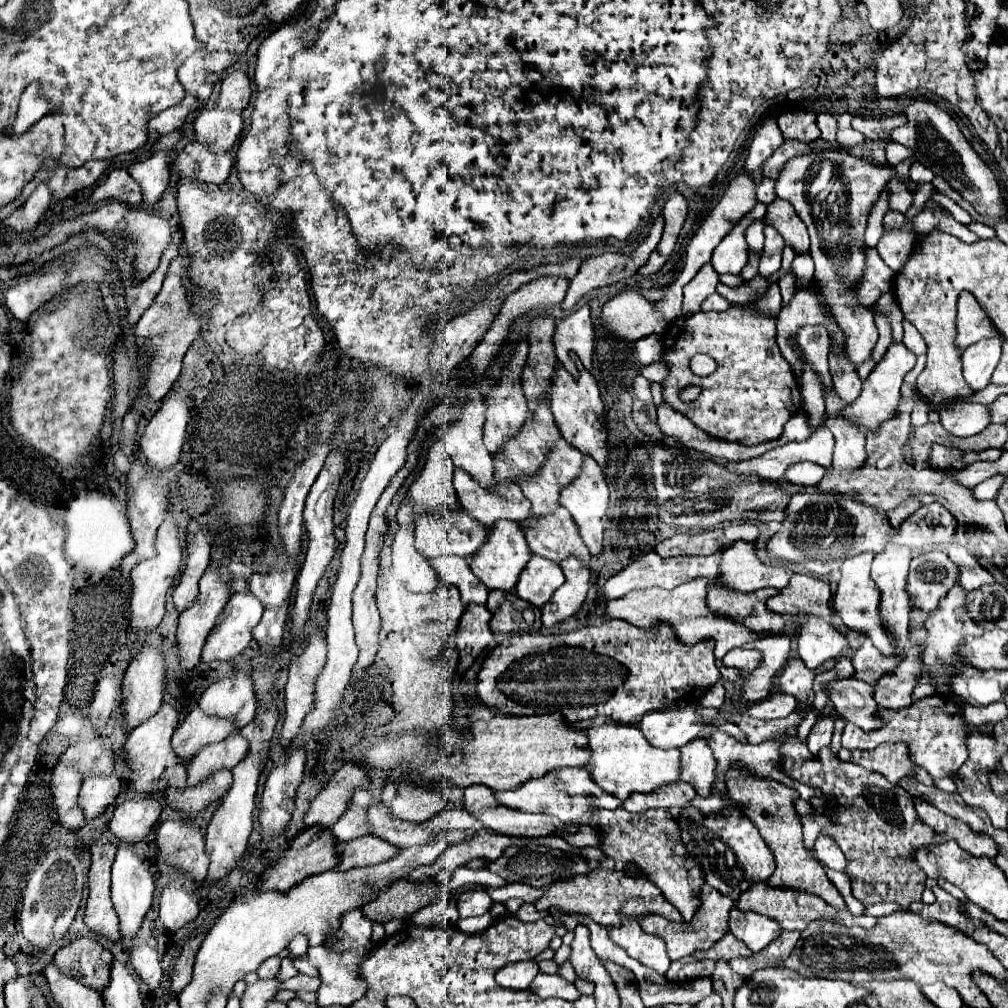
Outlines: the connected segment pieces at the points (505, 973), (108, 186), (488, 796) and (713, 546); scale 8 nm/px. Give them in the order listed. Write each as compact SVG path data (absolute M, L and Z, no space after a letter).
M519 961L519 963L511 963L505 965L497 975L497 983L503 987L511 987L511 989L529 989L529 983L535 979L535 975L539 973L539 965L535 961Z
M113 169L107 175L107 179L99 183L89 197L91 203L107 199L117 199L121 203L137 207L141 203L141 189L125 169Z
M471 785L465 789L465 807L471 815L479 815L481 811L493 809L497 811L501 805L495 799L497 791L491 791L491 787L483 787L483 785Z
M713 531L689 535L679 533L655 545L655 551L663 557L677 557L677 555L711 555L721 549L721 539Z

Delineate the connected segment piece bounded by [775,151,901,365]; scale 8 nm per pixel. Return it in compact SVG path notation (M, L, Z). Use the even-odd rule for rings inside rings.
M823 151L823 153L809 153L793 157L785 169L781 171L775 189L777 197L789 201L797 215L807 225L809 237L811 237L811 257L815 263L815 283L819 283L821 295L827 299L827 305L831 307L835 321L839 327L843 327L843 335L847 335L847 357L853 365L861 365L865 359L871 357L871 351L877 343L877 327L873 323L873 311L871 307L863 307L859 299L855 299L857 283L863 277L863 233L867 227L867 215L877 203L885 183L889 179L901 181L893 167L877 167L869 161L863 161L859 157L849 155L847 151ZM825 163L827 165L827 179L829 179L829 191L817 191L809 193L809 189L815 185L815 179L823 173ZM839 185L839 201L831 201L835 189Z

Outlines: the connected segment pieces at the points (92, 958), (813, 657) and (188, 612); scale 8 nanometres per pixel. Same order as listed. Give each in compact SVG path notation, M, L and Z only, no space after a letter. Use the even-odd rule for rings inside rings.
M75 939L55 955L55 965L65 975L83 981L87 987L95 991L103 991L107 987L109 971L111 971L111 951L107 951L101 943L91 939Z
M797 615L801 633L797 639L797 651L803 663L811 669L819 667L823 661L839 659L849 649L849 641L831 623L815 615Z
M209 569L201 583L199 583L199 599L195 601L193 607L185 609L179 615L179 627L177 627L177 649L179 649L179 663L181 663L181 671L191 671L199 659L201 659L201 649L205 645L205 639L209 635L209 631L215 627L215 621L221 613L221 609L225 607L225 603L229 601L229 579L231 575L225 569Z

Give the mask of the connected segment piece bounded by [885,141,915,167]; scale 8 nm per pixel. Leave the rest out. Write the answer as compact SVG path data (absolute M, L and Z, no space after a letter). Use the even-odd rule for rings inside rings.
M887 143L887 147L885 147L885 151L887 151L887 159L889 159L889 163L895 167L897 163L901 163L901 161L905 161L905 159L915 159L913 155L911 155L911 151L905 147L905 145L901 145L901 143Z

